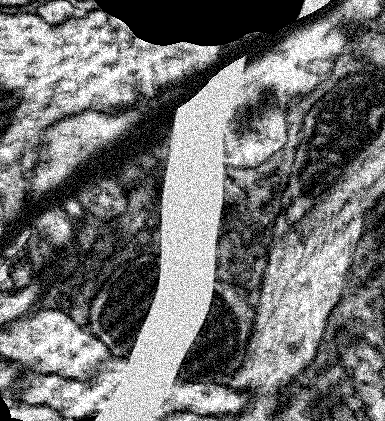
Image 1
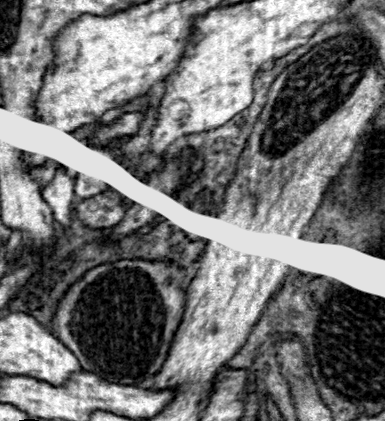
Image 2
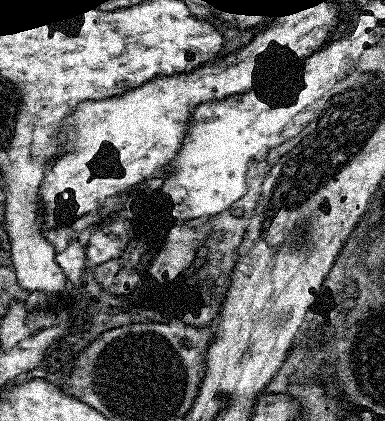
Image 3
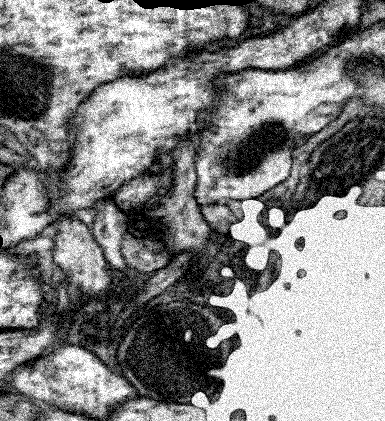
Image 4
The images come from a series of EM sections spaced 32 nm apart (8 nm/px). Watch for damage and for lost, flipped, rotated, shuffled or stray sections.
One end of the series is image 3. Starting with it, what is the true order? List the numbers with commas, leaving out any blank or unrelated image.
3, 2, 1, 4

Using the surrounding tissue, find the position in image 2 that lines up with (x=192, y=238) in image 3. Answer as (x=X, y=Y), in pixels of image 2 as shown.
(x=190, y=152)

